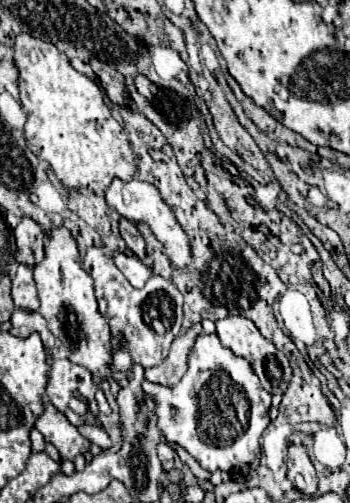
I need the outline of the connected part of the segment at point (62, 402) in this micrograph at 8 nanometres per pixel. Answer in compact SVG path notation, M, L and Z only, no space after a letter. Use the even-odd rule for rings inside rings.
M66 358L52 360L50 384L46 388L46 398L50 398L50 402L60 412L68 410L68 402L74 396L74 391L79 391L89 404L95 399L97 389L98 386L94 384L88 368L72 364Z

